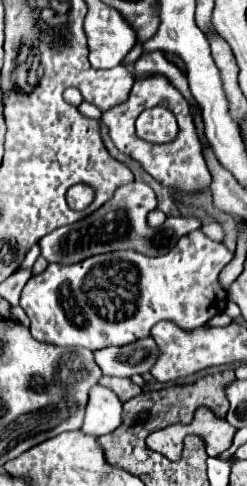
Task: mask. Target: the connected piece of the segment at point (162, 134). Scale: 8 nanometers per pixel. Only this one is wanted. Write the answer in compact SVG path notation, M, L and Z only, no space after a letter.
M165 107L145 109L137 117L137 135L145 141L167 143L177 137L177 119Z

